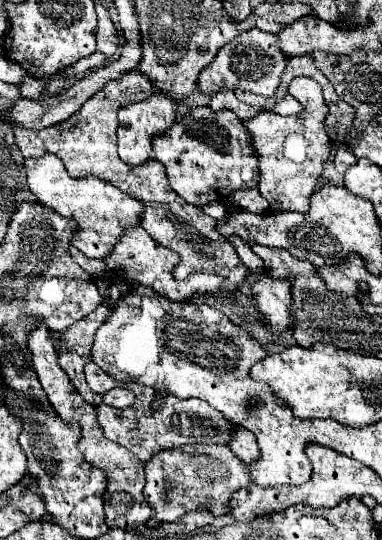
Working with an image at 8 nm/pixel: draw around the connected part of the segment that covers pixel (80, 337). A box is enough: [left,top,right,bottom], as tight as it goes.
[59,304,109,406]

